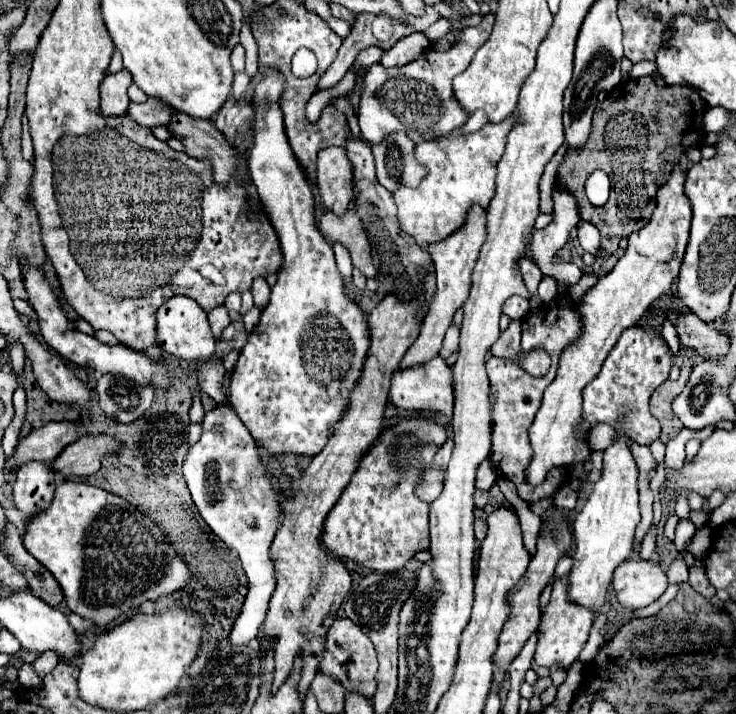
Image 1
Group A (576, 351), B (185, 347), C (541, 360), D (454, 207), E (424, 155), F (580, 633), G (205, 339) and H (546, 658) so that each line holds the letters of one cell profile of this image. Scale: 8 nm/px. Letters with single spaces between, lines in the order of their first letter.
A
B G
C
D E
F H

